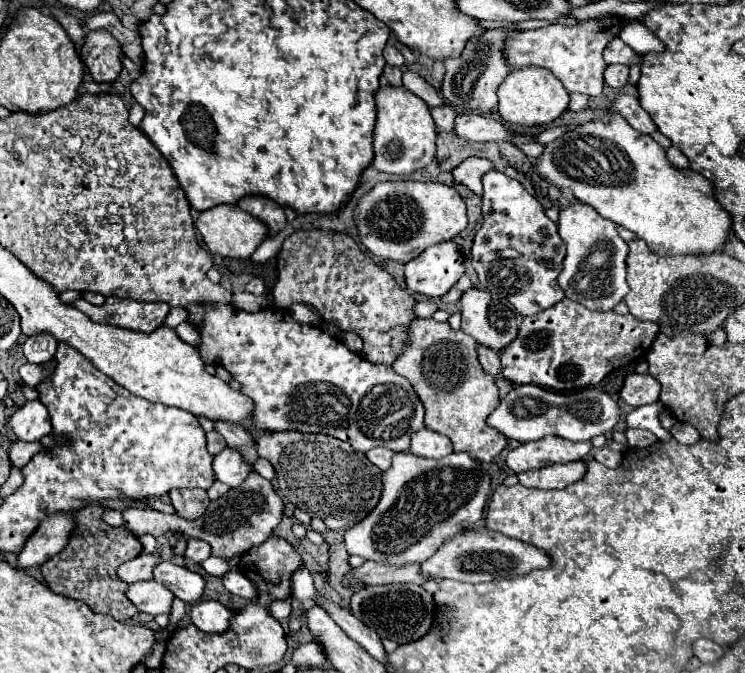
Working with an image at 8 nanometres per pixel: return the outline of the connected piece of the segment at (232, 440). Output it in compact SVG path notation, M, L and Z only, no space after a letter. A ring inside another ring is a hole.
M215 419L215 429L225 437L227 445L229 447L237 447L245 453L245 459L257 459L257 451L255 451L255 445L249 437L249 433L237 425L237 423L231 423L231 421L223 421L223 419Z

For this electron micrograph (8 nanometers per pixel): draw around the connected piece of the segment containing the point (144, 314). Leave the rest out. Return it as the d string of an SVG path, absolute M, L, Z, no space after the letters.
M107 297L103 307L95 307L85 299L77 299L73 305L77 305L79 311L89 315L97 323L107 323L107 325L147 331L147 333L161 327L163 319L169 313L167 303L141 303L119 297Z

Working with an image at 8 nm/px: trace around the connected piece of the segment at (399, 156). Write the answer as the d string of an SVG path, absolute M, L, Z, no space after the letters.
M385 85L379 87L375 93L375 105L377 105L377 125L375 125L375 157L371 165L385 173L395 175L409 175L425 165L429 165L435 157L435 121L431 117L431 111L427 103L411 93L409 89Z

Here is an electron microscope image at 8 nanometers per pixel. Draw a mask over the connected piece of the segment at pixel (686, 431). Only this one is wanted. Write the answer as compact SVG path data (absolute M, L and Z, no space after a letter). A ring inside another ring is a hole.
M677 421L677 423L669 429L669 433L671 433L681 445L693 445L693 443L697 443L697 441L701 439L699 431L697 431L695 427L691 427L689 423L683 423L683 421Z

